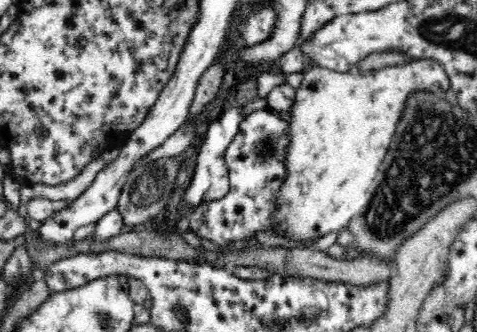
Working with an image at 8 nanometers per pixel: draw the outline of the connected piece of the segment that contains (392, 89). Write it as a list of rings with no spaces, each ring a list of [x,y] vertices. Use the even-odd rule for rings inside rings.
[[[411,59],[397,66],[385,65],[381,68],[366,71],[351,70],[337,72],[325,67],[314,66],[305,70],[301,85],[296,90],[294,106],[290,110],[292,119],[289,122],[289,152],[287,171],[289,176],[281,184],[275,227],[289,231],[289,236],[305,240],[323,235],[346,226],[350,220],[365,212],[369,206],[369,188],[377,176],[378,168],[383,162],[387,150],[393,142],[393,136],[405,112],[413,92],[430,92],[439,97],[449,90],[451,83],[446,70],[432,59]]]

